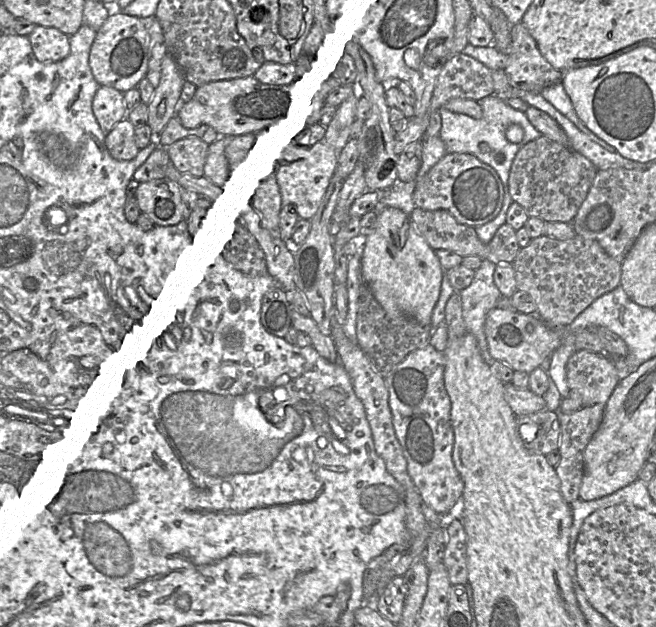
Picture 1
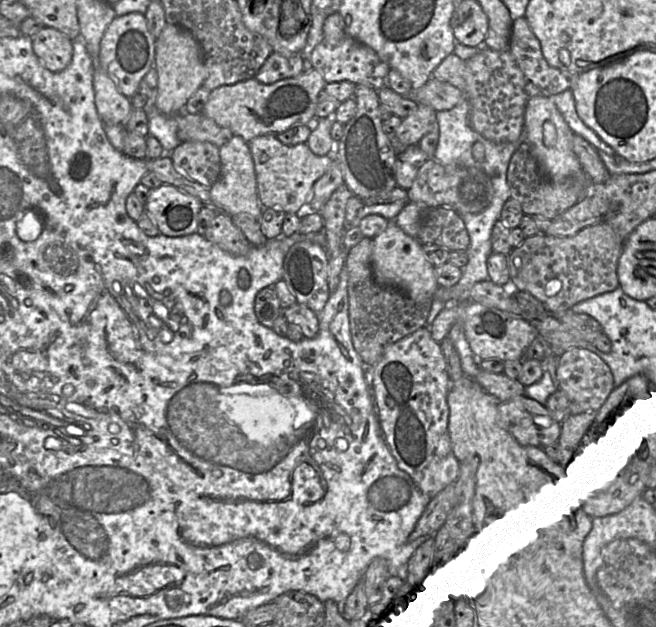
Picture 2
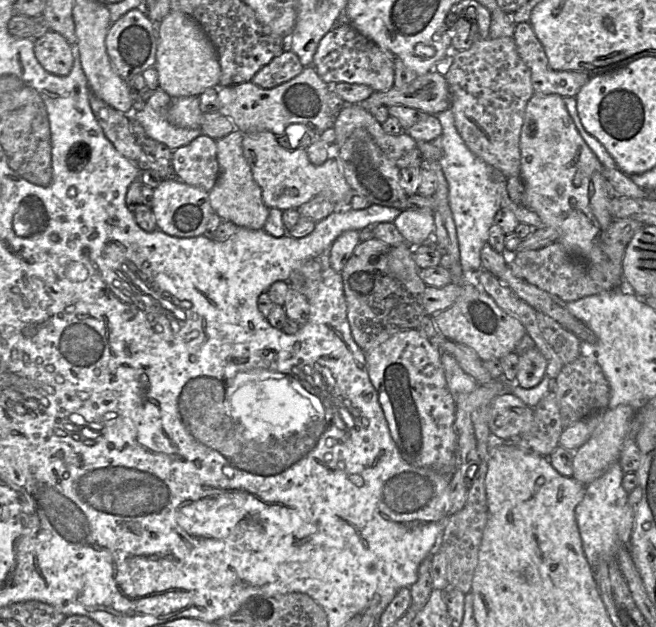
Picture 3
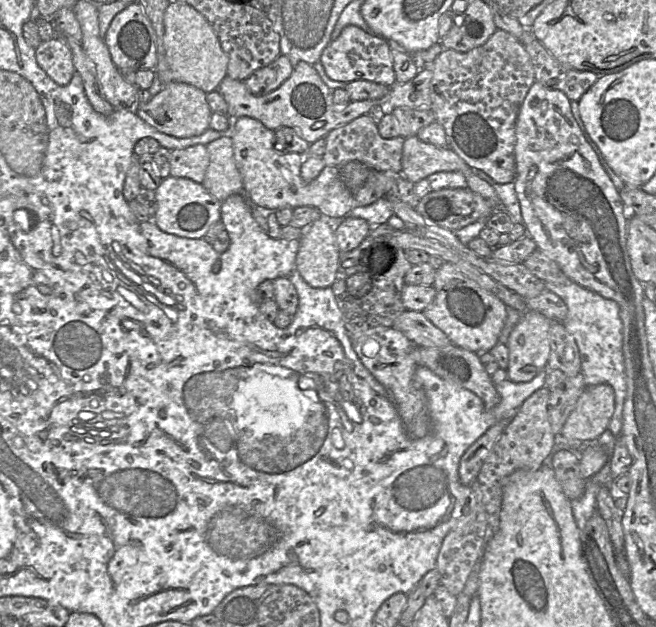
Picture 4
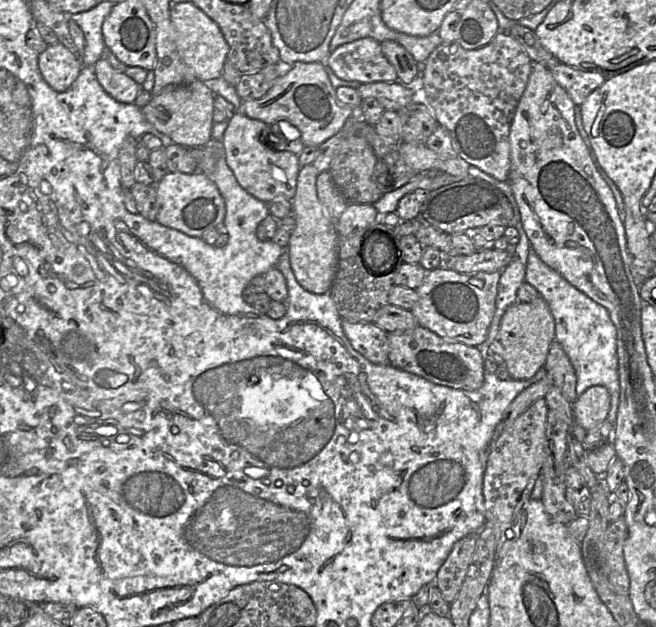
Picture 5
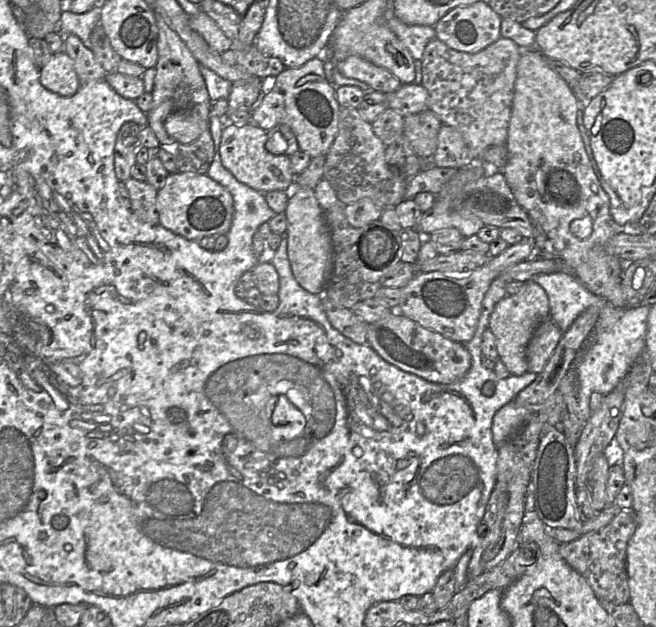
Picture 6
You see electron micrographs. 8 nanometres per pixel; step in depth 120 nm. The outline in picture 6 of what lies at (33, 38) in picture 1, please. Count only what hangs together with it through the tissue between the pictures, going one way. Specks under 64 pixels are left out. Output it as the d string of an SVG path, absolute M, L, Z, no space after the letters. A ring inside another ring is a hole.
M64 51L54 53L40 68L41 84L62 97L71 97L80 88L80 79L73 60Z

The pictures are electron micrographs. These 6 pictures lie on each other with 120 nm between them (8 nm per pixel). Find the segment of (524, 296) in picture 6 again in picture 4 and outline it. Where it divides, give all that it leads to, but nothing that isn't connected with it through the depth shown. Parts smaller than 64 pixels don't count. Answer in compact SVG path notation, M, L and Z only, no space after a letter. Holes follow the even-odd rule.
M532 310L521 315L506 344L509 350L509 380L529 382L545 369L550 355L551 322L543 314Z

